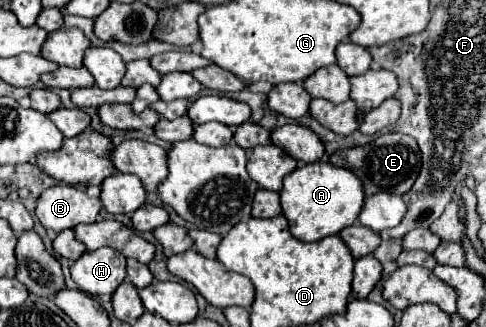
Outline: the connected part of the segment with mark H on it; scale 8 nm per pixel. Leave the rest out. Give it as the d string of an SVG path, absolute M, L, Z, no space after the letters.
M109 247L87 251L71 265L71 277L77 287L89 295L113 295L127 277L125 257L121 257L117 249Z

